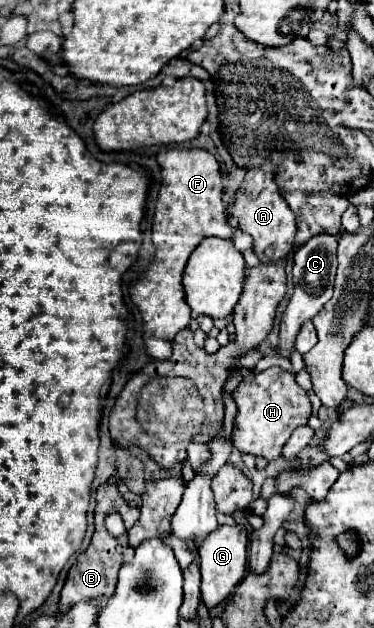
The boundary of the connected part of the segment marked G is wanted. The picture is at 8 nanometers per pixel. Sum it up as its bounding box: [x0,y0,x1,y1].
[200,524,248,608]

